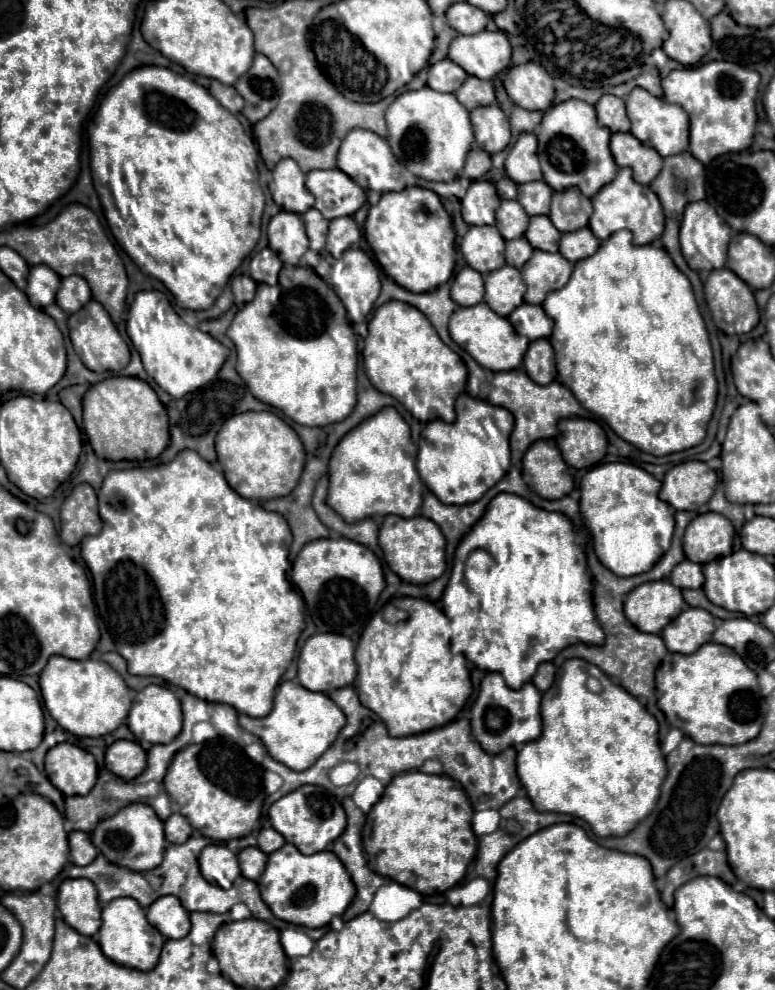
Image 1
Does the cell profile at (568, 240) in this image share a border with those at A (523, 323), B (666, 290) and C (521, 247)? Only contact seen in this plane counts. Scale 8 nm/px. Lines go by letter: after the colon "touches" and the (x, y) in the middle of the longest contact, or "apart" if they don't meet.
A: apart
B: touches (590, 256)
C: apart

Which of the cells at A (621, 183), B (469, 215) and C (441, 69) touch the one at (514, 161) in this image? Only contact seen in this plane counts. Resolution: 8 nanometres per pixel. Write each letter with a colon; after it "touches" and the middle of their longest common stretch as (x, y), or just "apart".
A: apart
B: apart
C: apart

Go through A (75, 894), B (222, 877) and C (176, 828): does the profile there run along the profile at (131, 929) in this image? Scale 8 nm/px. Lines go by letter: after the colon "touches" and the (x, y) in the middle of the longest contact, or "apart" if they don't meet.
A: touches (101, 921)
B: apart
C: apart

